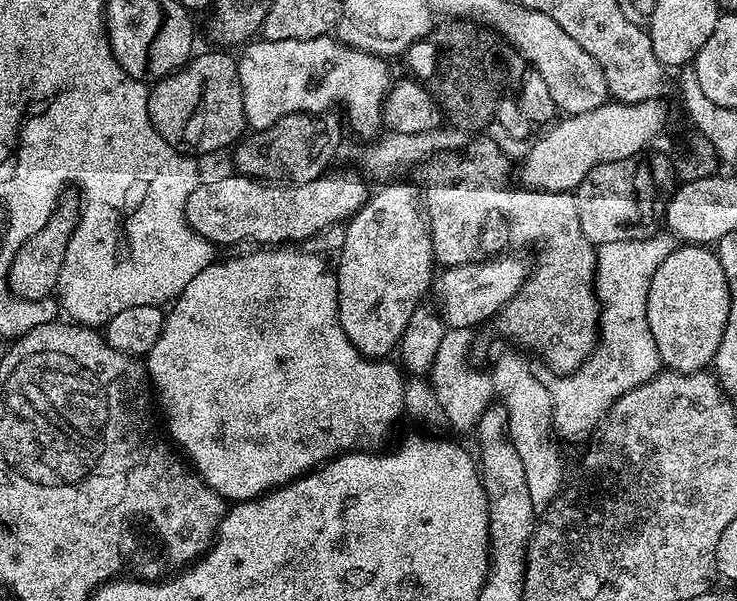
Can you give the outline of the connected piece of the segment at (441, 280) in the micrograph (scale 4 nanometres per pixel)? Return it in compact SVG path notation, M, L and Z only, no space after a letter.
M500 254L495 258L484 258L479 262L471 264L459 264L453 268L444 268L435 277L434 296L440 299L438 312L443 317L448 328L475 329L475 324L480 324L483 320L488 321L495 317L500 309L505 308L518 294L518 290L528 279L530 271L529 265L524 265L516 256Z

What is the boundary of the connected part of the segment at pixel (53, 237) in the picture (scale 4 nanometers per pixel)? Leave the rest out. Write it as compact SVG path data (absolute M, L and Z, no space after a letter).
M66 192L53 207L52 214L42 228L28 238L17 250L8 271L7 289L22 300L40 301L49 299L59 287L66 247L73 236L80 216L82 201L77 193Z

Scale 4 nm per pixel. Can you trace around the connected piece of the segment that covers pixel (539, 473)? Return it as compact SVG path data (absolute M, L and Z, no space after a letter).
M508 360L508 392L500 388L500 395L500 400L508 411L508 436L514 450L518 450L518 458L522 458L522 467L526 470L530 502L534 502L537 514L543 514L566 484L564 460L560 457L561 445L552 427L550 390L546 390L546 386L542 386L537 377L528 380L528 376L520 376L520 364L516 364L516 360Z

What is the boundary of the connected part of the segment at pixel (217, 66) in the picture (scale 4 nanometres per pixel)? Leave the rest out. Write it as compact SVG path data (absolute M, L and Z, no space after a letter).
M224 52L193 55L177 72L163 76L151 85L148 113L154 130L158 130L160 137L175 152L200 157L207 152L220 152L228 147L231 149L245 135L248 122L236 60Z

